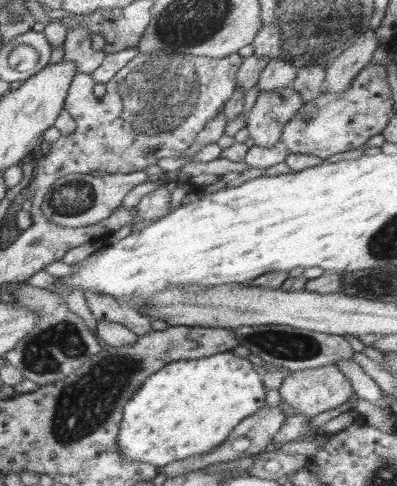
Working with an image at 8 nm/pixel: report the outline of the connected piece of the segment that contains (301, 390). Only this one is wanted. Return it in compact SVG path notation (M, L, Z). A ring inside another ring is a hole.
M324 365L293 371L292 375L284 378L278 391L282 401L287 402L296 412L310 420L320 412L332 410L350 400L353 386L350 384L350 379L336 365Z

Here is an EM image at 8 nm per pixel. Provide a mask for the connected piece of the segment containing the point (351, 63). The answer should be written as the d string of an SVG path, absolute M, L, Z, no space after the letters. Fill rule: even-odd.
M369 29L368 32L364 32L354 44L325 67L324 90L329 93L344 92L359 70L371 62L377 46L375 31Z

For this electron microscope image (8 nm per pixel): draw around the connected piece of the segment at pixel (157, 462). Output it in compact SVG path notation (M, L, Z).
M214 353L198 359L175 360L150 375L141 387L134 391L123 408L117 441L122 454L136 463L147 462L157 469L189 456L201 455L220 446L226 437L244 418L258 412L266 402L267 388L247 357L233 353Z

